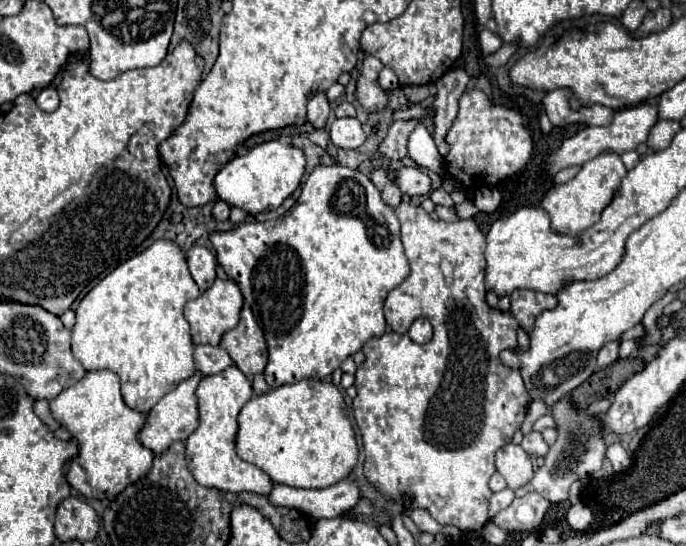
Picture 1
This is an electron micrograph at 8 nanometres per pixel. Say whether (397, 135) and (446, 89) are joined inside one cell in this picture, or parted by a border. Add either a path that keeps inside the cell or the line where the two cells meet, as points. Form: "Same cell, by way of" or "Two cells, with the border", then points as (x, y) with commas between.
Two cells, with the border (431, 106), (432, 110), (434, 110), (434, 133), (432, 134)

